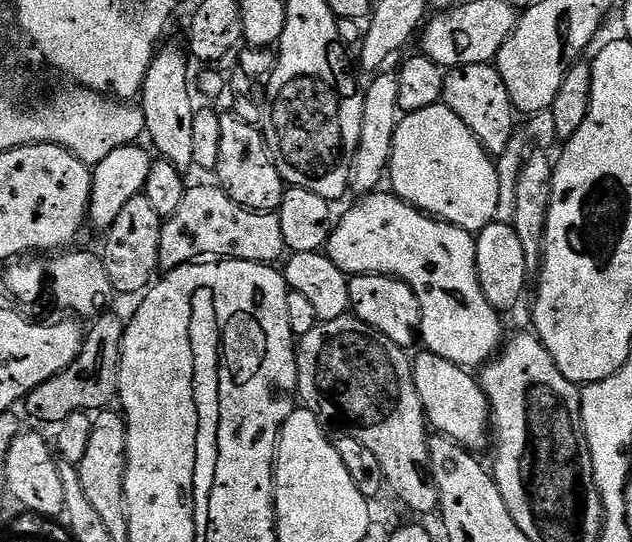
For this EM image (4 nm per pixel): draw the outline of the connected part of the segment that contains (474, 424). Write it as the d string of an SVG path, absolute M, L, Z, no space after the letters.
M421 351L418 357L412 358L413 374L415 375L415 387L419 391L419 399L425 408L426 422L438 434L458 441L460 445L464 445L470 451L478 451L485 444L491 441L491 414L489 411L489 401L485 398L485 393L481 389L481 382L476 376L473 377L468 368L451 363L447 359L443 359L439 355L428 351Z

